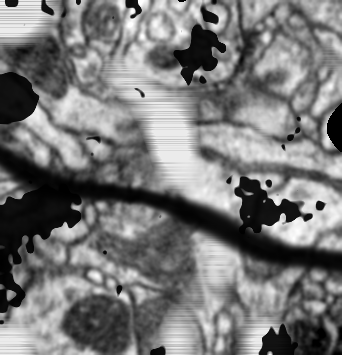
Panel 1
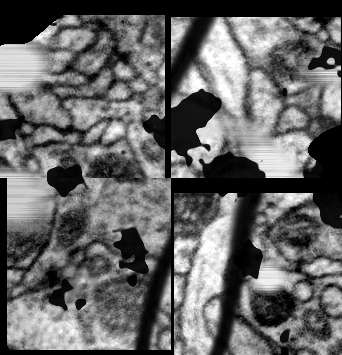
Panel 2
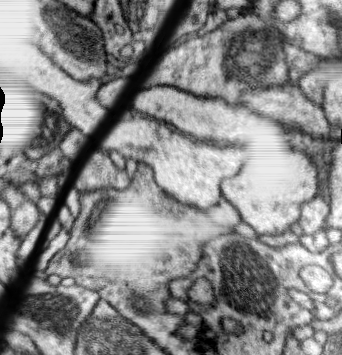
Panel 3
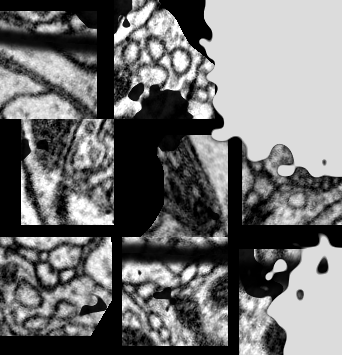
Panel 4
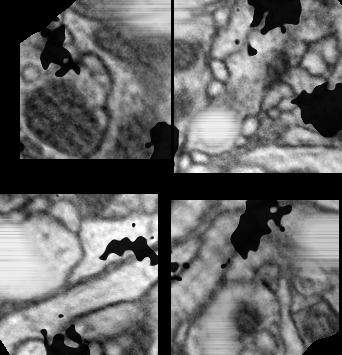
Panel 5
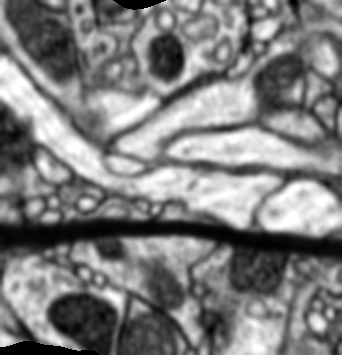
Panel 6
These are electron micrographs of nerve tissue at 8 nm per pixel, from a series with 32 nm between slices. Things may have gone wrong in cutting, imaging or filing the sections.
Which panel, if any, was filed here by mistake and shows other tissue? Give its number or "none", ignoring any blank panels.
none

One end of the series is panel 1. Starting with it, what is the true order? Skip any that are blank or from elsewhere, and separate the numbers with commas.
1, 5, 4, 6, 2, 3

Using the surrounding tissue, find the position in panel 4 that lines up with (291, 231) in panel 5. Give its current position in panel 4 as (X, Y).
(56, 196)

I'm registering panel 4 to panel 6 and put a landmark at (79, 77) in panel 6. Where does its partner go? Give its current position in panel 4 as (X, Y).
(61, 166)

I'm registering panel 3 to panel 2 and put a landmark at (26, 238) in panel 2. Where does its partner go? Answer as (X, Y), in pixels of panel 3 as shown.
(123, 343)

